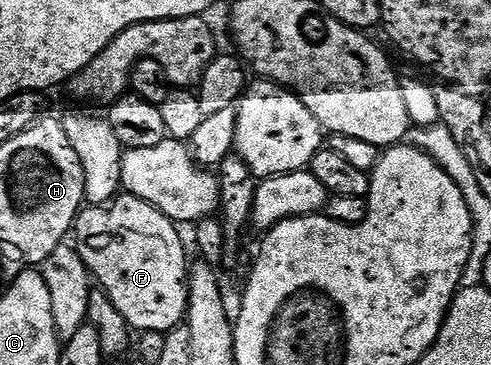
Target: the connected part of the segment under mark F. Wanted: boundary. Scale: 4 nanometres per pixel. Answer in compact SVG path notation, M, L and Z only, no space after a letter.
M119 195L105 205L84 208L75 219L75 248L79 250L98 288L107 293L132 330L168 334L178 325L184 324L187 316L189 260L183 250L183 241L175 229L178 229L176 222L171 221L160 209L130 195Z

